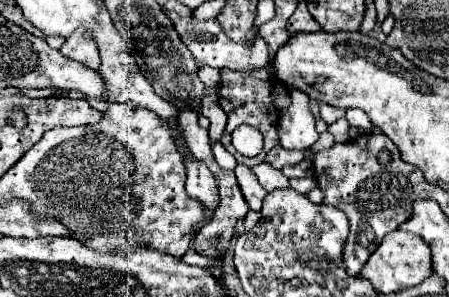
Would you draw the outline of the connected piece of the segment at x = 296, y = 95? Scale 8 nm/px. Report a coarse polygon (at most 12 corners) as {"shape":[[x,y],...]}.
{"shape":[[289,90],[277,124],[281,146],[305,152],[319,132],[309,98]]}

